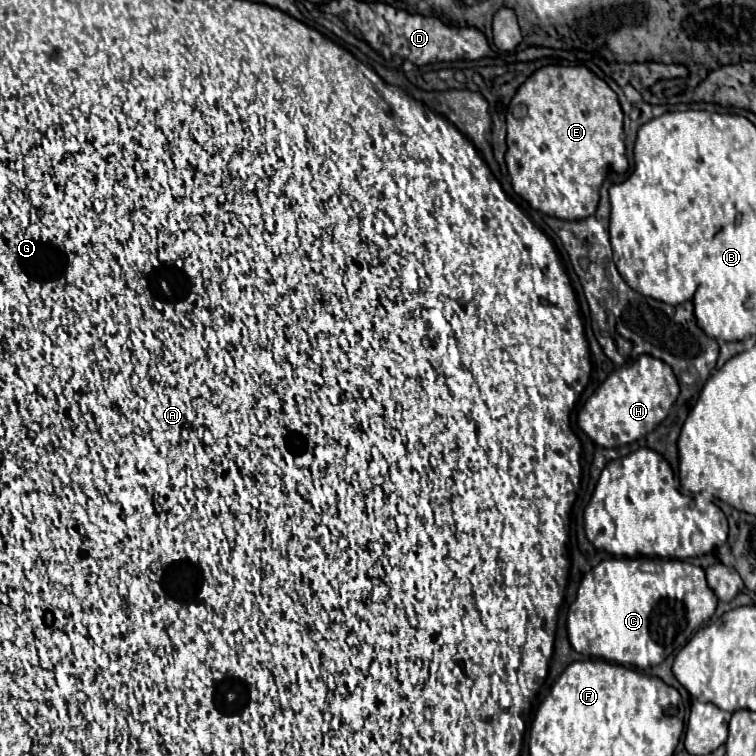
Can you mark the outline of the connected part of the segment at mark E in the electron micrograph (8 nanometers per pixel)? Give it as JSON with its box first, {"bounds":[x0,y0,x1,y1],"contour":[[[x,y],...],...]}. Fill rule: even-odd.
{"bounds":[506,66,628,220],"contour":[[[544,66],[536,70],[516,92],[506,114],[508,150],[506,166],[512,188],[534,210],[562,220],[582,220],[596,212],[600,186],[608,172],[624,174],[628,170],[622,108],[616,92],[586,66]]]}

